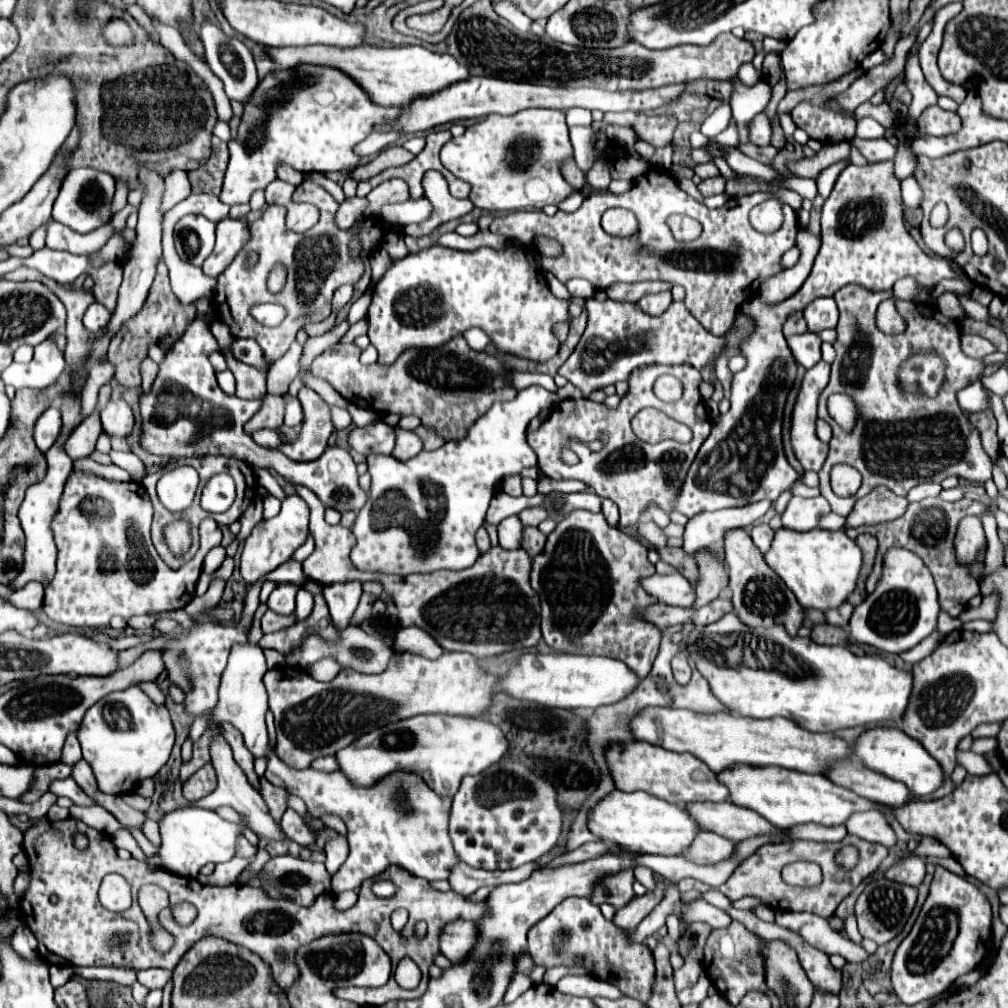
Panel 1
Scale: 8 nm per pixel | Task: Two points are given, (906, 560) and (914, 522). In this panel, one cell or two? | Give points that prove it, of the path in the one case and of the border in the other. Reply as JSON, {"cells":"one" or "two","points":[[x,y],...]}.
{"cells":"two","points":[[881,572],[885,552],[887,548],[894,546],[905,547],[916,553],[918,557],[922,558],[931,574]]}

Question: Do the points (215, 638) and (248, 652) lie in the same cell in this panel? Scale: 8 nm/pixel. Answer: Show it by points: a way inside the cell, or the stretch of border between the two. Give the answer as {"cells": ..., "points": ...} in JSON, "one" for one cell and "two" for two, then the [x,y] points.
{"cells":"two","points":[[204,716],[218,702],[218,689],[220,688],[222,673],[226,668],[231,648],[236,643],[245,643],[248,640]]}

